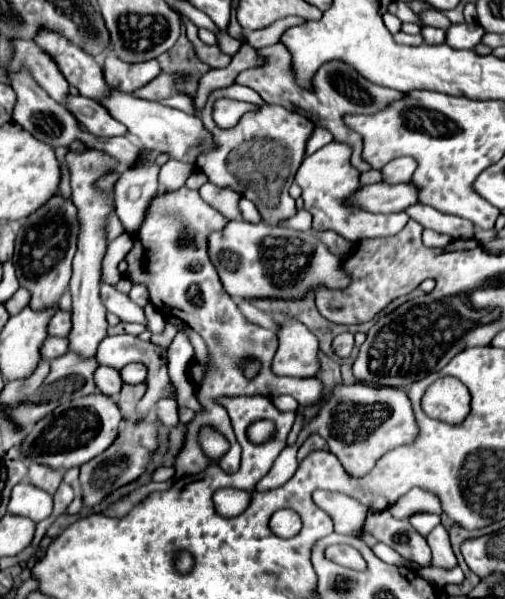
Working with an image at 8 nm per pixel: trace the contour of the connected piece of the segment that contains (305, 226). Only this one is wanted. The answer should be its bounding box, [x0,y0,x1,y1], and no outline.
[281,210,311,230]

